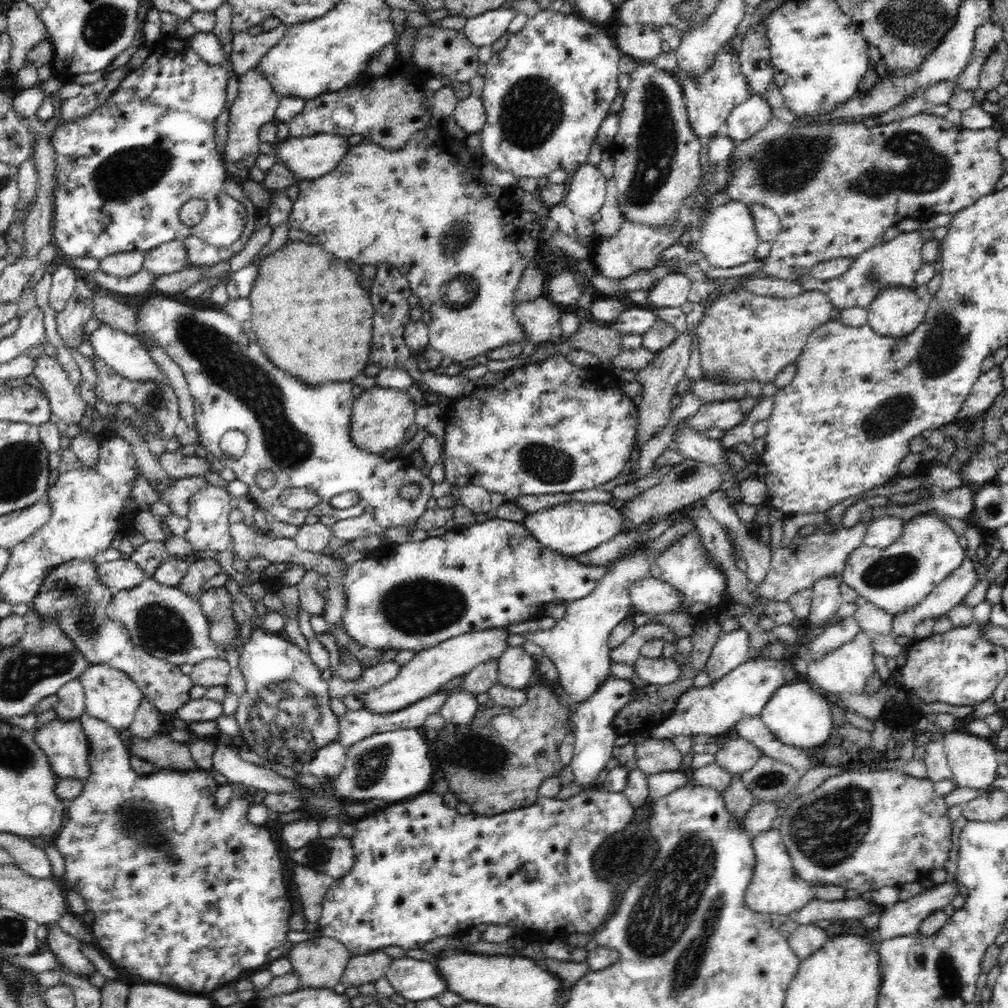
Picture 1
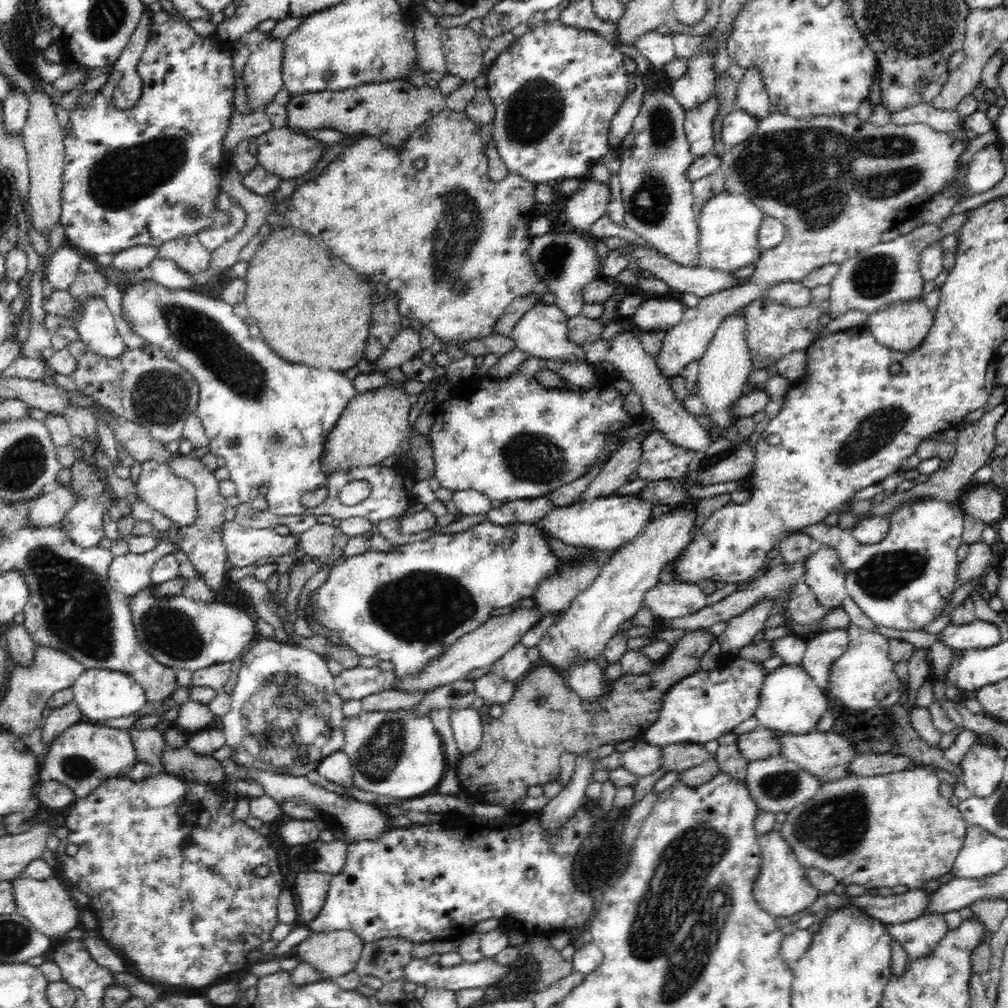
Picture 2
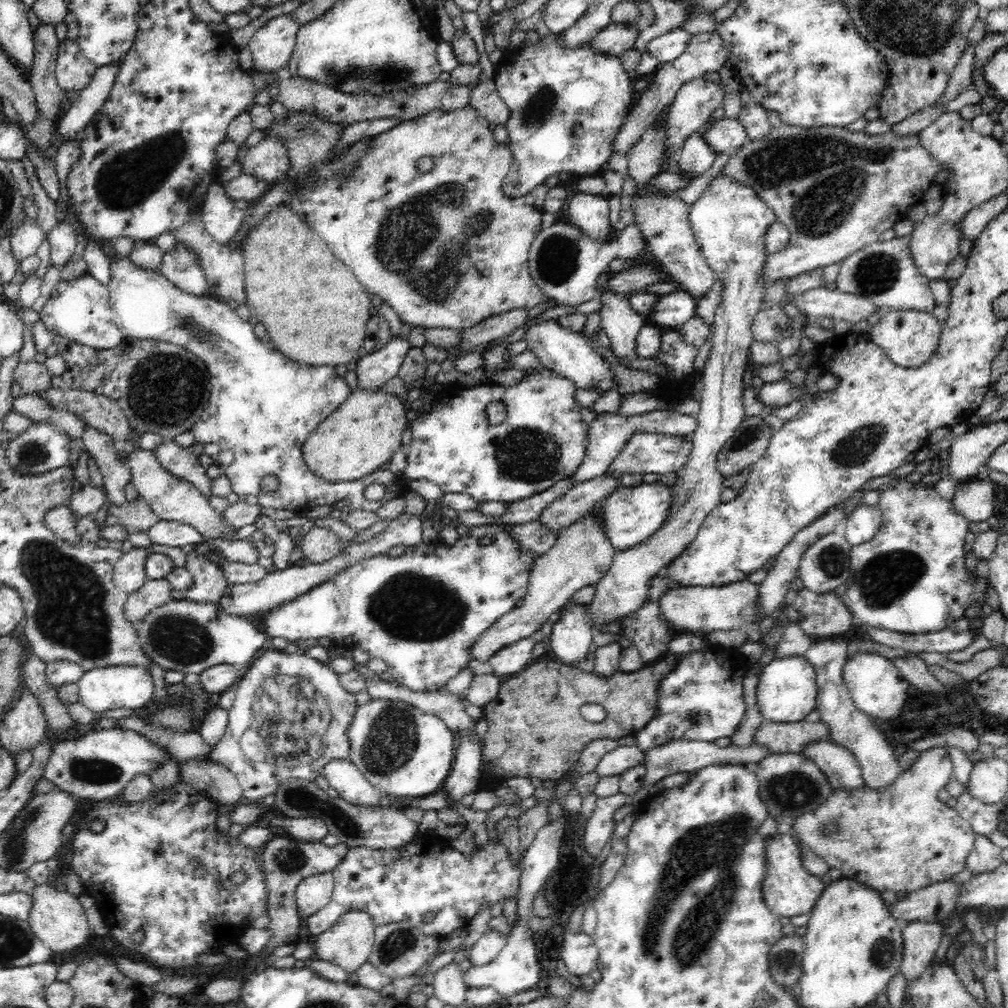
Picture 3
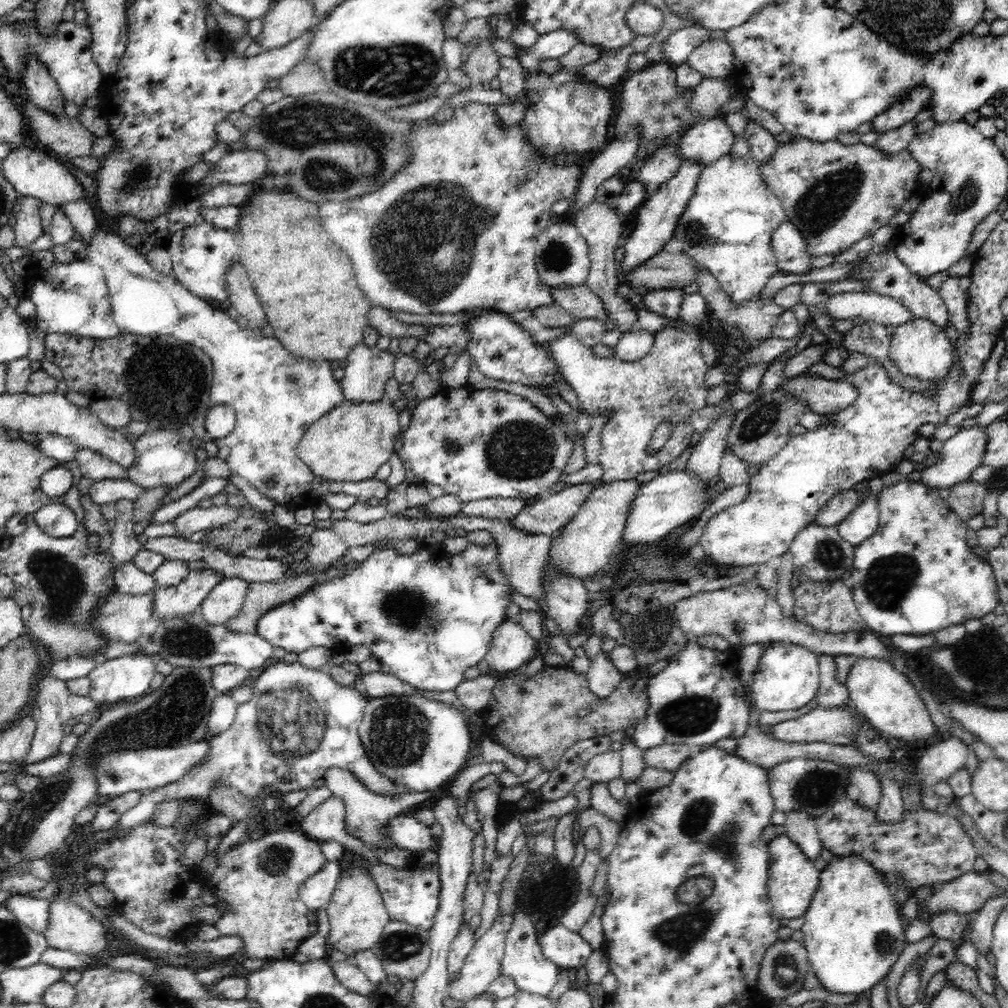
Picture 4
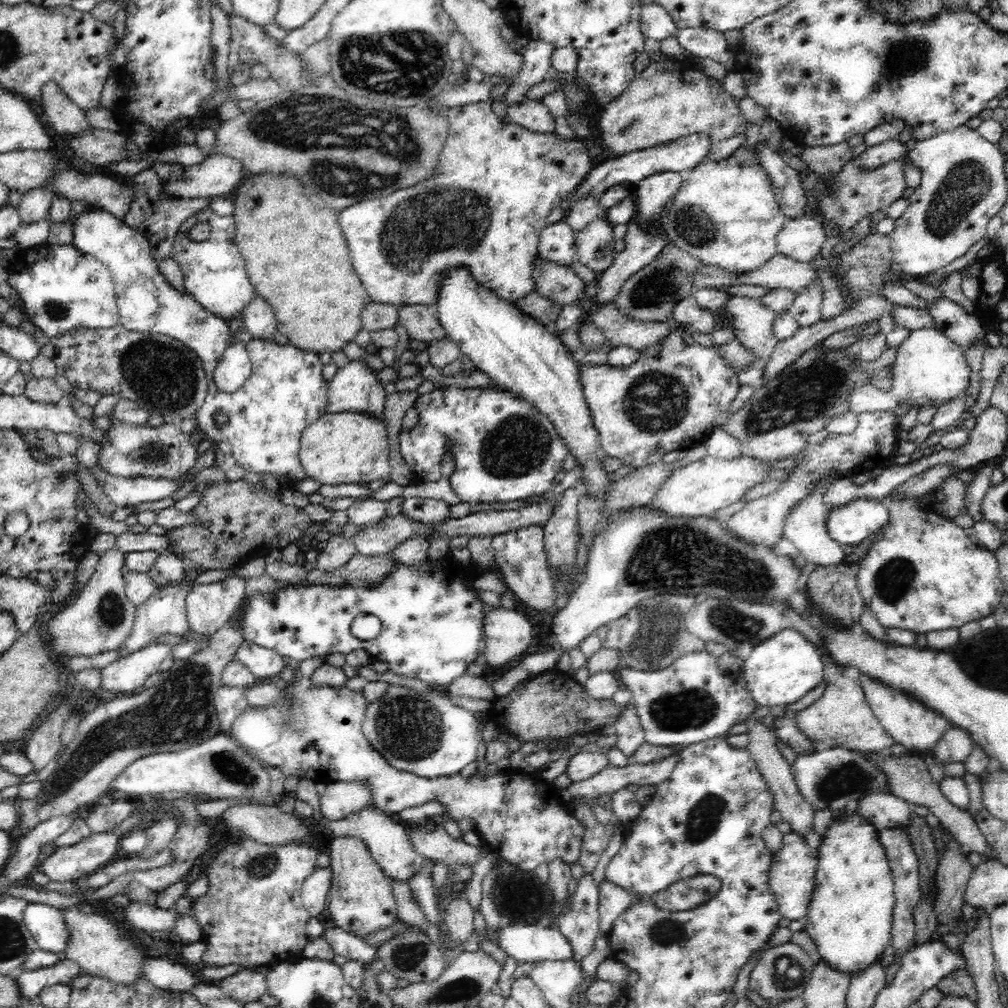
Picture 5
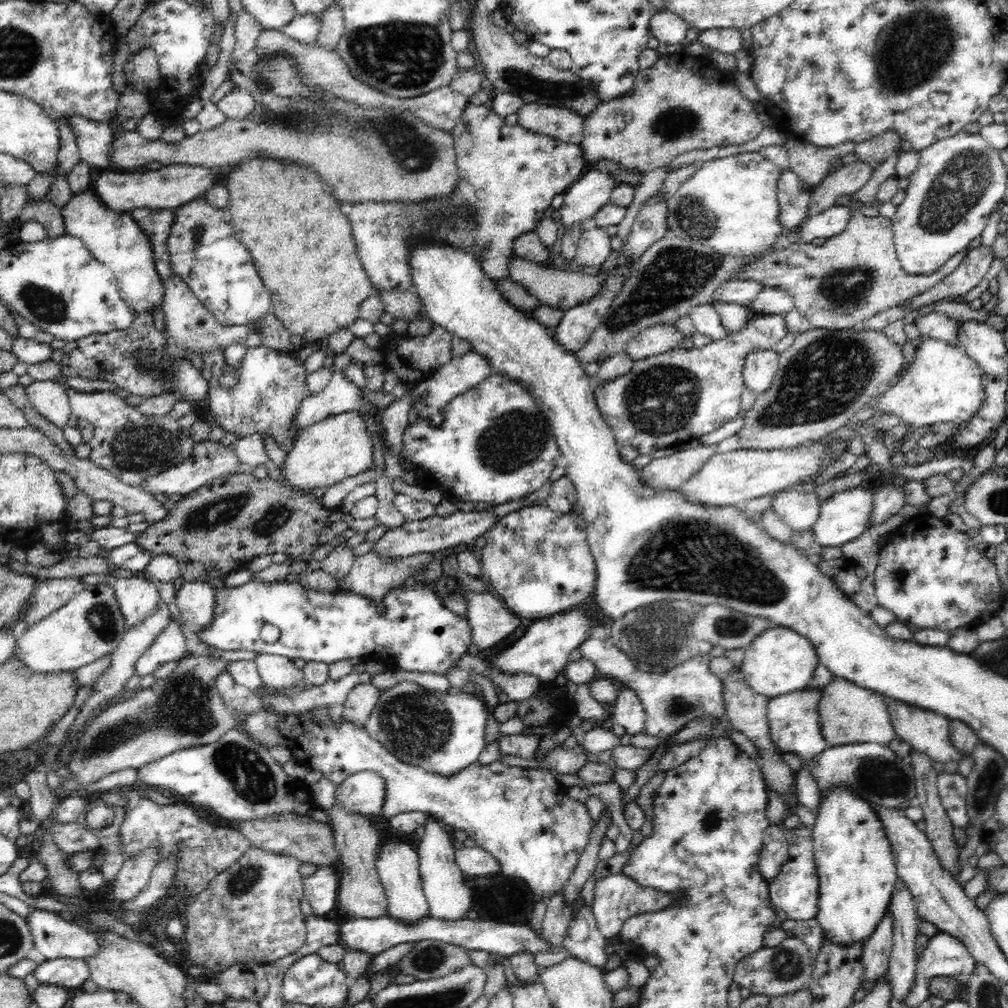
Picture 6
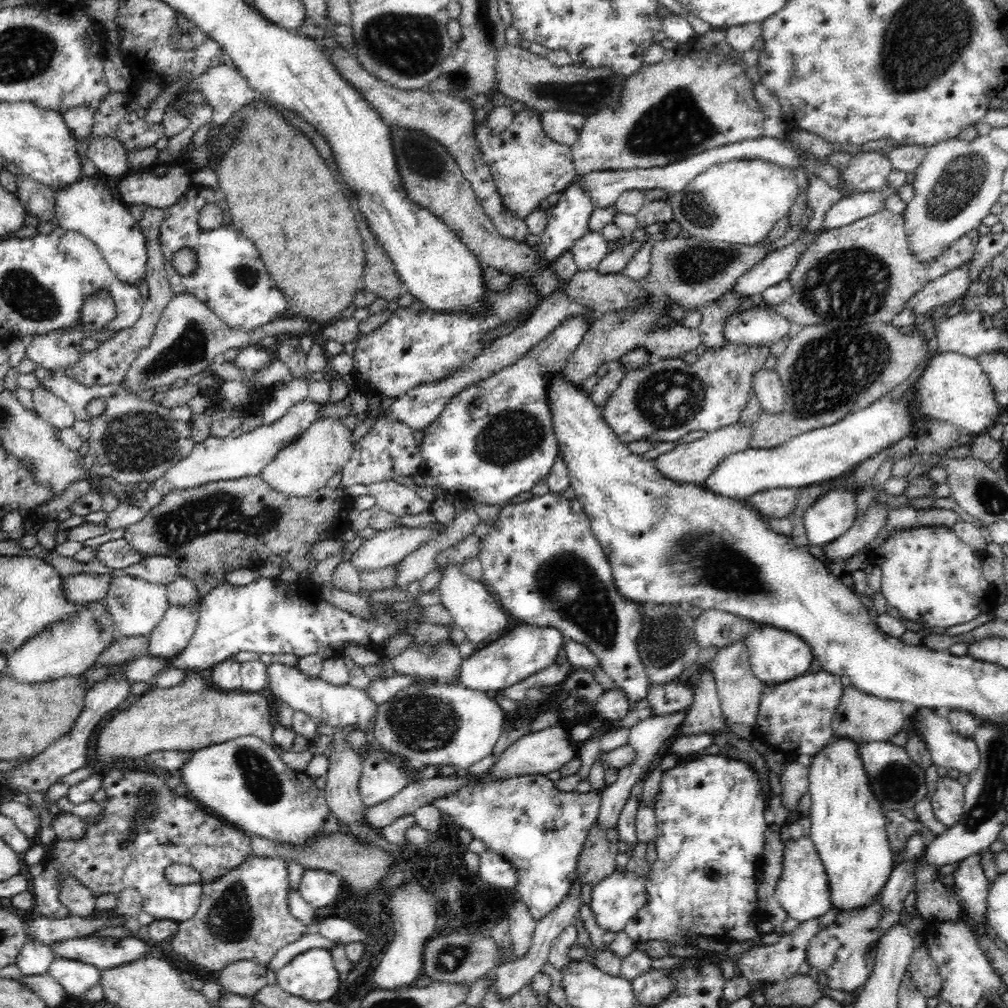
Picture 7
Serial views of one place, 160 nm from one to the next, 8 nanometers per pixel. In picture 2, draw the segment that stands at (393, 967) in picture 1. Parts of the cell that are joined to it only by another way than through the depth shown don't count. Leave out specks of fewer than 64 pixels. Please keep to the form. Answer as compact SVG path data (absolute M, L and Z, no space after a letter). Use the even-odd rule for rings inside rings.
M413 958L404 969L408 982L427 986L428 989L442 987L454 992L464 988L494 988L494 984L510 972L510 964L495 963L494 959L482 959L478 962L464 962L453 967L432 965L427 959Z

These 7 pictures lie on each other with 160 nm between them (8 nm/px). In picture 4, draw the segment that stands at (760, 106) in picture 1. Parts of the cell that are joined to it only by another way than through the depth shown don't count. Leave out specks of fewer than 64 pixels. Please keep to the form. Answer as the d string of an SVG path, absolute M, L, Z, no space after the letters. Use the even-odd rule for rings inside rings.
M723 117L696 123L680 138L677 149L682 160L694 160L702 165L709 165L730 153L736 142L734 133L729 129Z

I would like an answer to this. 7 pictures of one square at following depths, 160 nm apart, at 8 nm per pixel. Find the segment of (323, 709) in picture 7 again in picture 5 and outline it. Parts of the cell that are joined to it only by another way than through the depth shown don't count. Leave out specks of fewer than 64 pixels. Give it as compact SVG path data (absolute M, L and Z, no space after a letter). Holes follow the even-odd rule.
M244 642L240 646L235 660L246 666L256 679L276 678L288 664L274 650L267 650L250 642Z

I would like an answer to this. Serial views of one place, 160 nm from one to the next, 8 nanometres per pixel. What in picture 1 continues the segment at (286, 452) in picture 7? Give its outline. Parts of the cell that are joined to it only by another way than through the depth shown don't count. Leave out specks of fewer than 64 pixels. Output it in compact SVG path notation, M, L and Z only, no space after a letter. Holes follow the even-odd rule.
M373 387L355 398L350 421L350 439L360 450L381 456L403 444L404 435L414 423L417 405L406 390Z

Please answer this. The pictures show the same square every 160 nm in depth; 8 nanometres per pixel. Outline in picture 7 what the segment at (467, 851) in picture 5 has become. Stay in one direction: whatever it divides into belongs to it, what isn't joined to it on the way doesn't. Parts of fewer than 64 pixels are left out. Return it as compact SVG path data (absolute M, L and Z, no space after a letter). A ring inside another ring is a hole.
M485 850L479 854L479 877L493 888L516 889L518 871L506 861L504 856Z

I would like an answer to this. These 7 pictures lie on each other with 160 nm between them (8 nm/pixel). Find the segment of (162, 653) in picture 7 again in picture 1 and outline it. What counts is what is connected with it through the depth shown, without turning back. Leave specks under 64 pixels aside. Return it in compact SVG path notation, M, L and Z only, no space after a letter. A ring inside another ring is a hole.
M90 665L89 668L78 678L82 683L85 694L85 713L90 717L98 718L117 731L127 729L134 721L136 712L141 706L143 692L136 686L126 674L115 670L107 665Z

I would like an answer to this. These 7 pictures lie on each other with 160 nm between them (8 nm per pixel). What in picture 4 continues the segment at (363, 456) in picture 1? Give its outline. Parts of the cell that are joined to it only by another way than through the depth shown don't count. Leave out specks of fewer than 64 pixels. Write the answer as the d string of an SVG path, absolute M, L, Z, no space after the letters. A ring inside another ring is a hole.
M96 229L94 238L86 247L86 258L94 264L100 265L104 271L110 292L111 308L116 326L124 334L137 334L147 337L174 337L203 350L213 364L213 385L209 396L209 403L203 408L196 420L191 424L195 438L202 444L214 444L220 447L230 447L227 463L232 472L246 478L260 494L268 497L275 505L289 506L295 511L304 507L314 508L322 494L328 492L342 492L346 496L357 496L362 503L376 503L385 498L391 486L387 481L380 481L375 477L360 482L332 482L313 484L315 474L310 467L297 457L298 444L306 430L321 416L328 414L335 406L343 402L340 383L334 379L332 368L327 360L307 359L297 357L287 351L284 345L276 339L262 333L262 329L240 329L237 321L230 318L225 308L210 304L202 298L191 294L173 275L163 275L154 270L142 251L129 246L120 236ZM216 405L228 405L236 413L236 424L229 436L212 439L205 427L205 415L209 408Z

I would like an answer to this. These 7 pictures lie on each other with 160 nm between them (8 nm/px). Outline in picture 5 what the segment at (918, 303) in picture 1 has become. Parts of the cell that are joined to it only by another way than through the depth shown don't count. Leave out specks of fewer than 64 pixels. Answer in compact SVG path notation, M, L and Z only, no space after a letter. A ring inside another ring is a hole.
M934 327L920 328L909 332L908 338L899 344L893 364L893 385L889 392L879 392L874 388L858 386L848 396L848 407L856 415L876 410L894 411L900 404L910 404L912 408L942 406L954 396L966 392L970 386L970 366L964 355L964 348L950 340L942 331Z

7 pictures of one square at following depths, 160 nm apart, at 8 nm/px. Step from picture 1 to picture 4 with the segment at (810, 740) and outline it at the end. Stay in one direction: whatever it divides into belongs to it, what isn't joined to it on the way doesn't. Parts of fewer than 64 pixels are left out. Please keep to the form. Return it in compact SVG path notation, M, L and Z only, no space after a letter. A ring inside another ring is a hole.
M774 642L767 646L755 672L750 694L761 712L797 710L817 696L821 674L818 655L800 644Z

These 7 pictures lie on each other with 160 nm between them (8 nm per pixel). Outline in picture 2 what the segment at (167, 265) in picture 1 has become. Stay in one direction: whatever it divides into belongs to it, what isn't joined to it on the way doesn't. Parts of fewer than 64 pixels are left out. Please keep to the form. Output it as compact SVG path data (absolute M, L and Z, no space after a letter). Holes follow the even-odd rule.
M192 234L190 237L164 242L158 248L156 256L174 261L174 265L192 275L200 274L202 270L208 268L212 252L203 247L197 234Z

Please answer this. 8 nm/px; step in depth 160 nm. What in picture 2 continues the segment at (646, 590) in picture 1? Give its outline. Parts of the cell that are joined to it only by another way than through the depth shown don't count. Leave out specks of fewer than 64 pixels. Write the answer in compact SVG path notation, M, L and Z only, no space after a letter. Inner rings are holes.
M658 582L644 594L640 608L650 608L659 619L684 618L706 608L708 596L696 583Z

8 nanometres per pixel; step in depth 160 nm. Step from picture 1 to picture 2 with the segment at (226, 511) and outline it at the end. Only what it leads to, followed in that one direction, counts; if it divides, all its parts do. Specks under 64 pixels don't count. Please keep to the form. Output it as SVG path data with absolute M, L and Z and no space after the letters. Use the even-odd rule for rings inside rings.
M176 454L171 458L168 465L176 476L185 478L196 485L196 522L192 526L180 527L180 537L182 537L180 549L187 554L188 560L192 562L198 576L203 581L206 581L211 592L216 594L216 592L220 592L226 586L228 570L231 567L228 562L227 548L222 542L221 533L225 520L224 510L228 507L228 502L219 493L219 481L214 477L214 473L204 466L201 459L192 458L190 455L182 456Z

